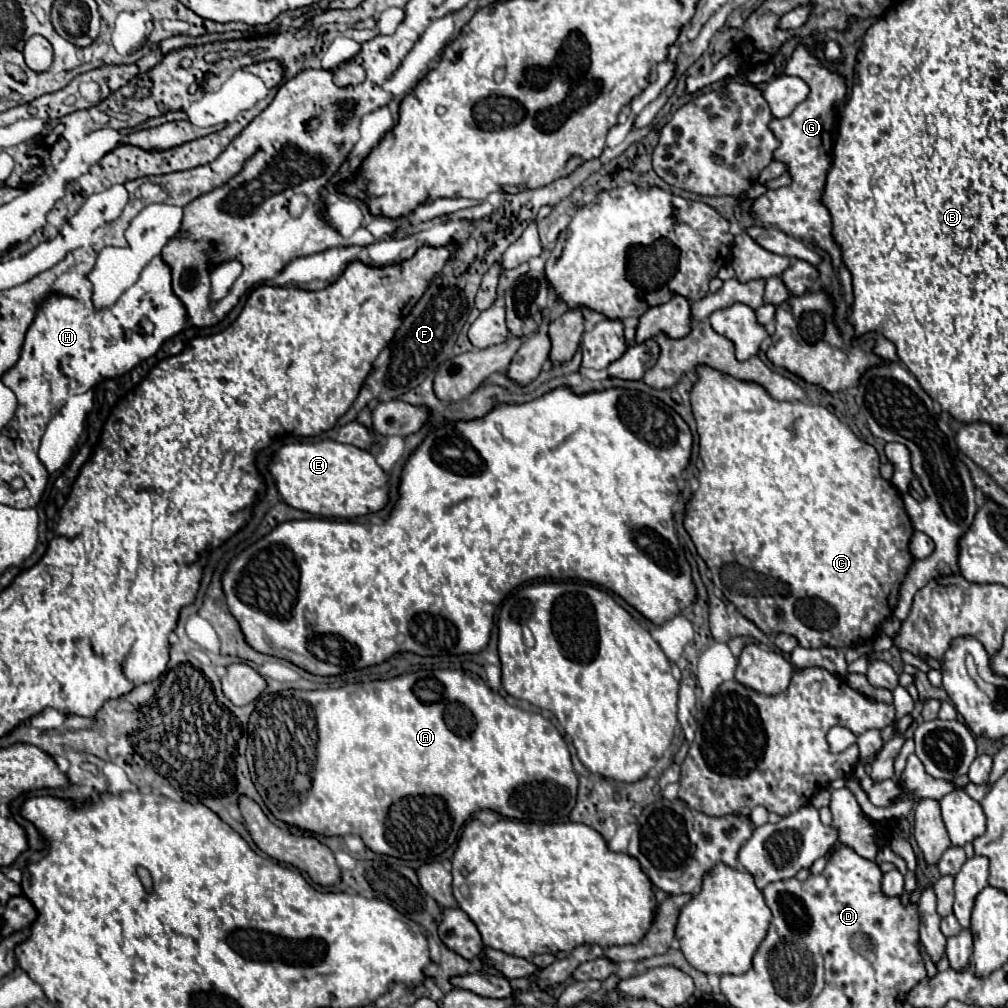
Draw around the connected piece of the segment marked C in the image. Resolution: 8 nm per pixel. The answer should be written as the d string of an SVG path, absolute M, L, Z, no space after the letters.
M707 365L697 367L697 377L699 379L693 383L691 389L691 407L699 431L699 457L703 461L703 469L699 471L699 489L693 493L693 497L685 507L683 525L693 539L697 553L711 569L713 585L721 589L721 593L763 633L795 635L799 645L807 649L817 649L817 647L845 649L877 637L881 621L893 615L893 609L899 599L899 585L913 561L909 553L909 539L913 535L913 525L905 513L901 493L879 473L877 451L871 445L859 441L845 423L841 423L831 411L827 411L821 405L807 405L801 401L793 401L793 403L777 401L767 393L763 385L735 379Z

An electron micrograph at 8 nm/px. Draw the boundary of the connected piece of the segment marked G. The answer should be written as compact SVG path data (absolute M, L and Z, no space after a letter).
M799 45L799 49L793 52L791 61L785 67L785 75L801 77L811 89L807 99L799 103L789 117L773 119L769 123L775 137L781 141L779 149L775 151L775 159L785 161L789 165L793 183L787 187L767 191L763 197L759 197L753 203L753 215L759 223L777 225L787 235L809 241L825 249L831 255L835 269L839 269L841 249L831 235L831 229L833 229L831 215L829 215L829 209L823 205L821 197L823 197L823 187L827 179L827 169L831 167L831 159L833 159L831 155L833 143L837 137L835 103L845 99L845 83L837 73L831 73L825 67L821 67L819 61L803 45Z

